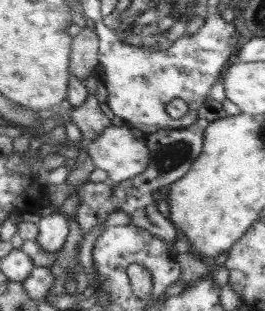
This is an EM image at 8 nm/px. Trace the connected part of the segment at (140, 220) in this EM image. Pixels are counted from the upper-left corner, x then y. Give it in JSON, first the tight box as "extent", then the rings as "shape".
{"extent":[112,98,227,260],"shape":[[[208,98],[198,110],[198,120],[195,124],[182,129],[164,129],[157,134],[145,134],[143,141],[148,147],[150,157],[146,170],[141,172],[141,174],[137,174],[134,178],[129,178],[128,182],[122,181],[112,184],[112,187],[114,185],[115,210],[127,214],[131,224],[158,237],[167,246],[167,257],[172,260],[177,255],[177,251],[182,249],[182,246],[177,241],[176,226],[165,215],[164,210],[156,205],[156,200],[153,199],[152,193],[155,190],[159,190],[161,186],[172,184],[188,172],[194,159],[198,158],[198,155],[201,153],[201,147],[203,146],[202,133],[207,128],[207,125],[226,116],[227,113],[224,111],[222,103]]]}

